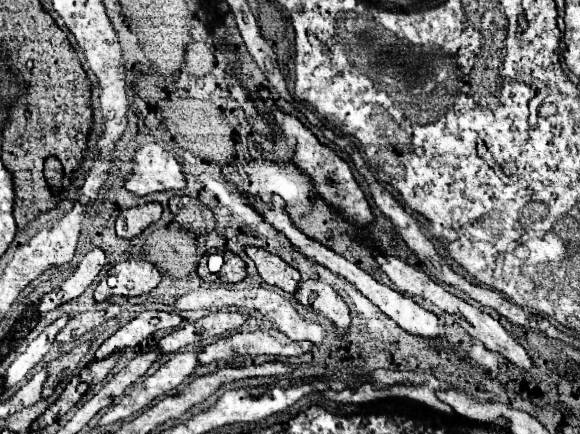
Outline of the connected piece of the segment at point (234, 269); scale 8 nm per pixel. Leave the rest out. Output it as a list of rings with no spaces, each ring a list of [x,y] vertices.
[[[222,252],[224,256],[224,266],[218,274],[210,274],[208,266],[206,266],[206,254],[202,256],[200,264],[198,264],[198,276],[206,282],[240,282],[246,276],[246,264],[240,256],[236,256],[234,252]]]

